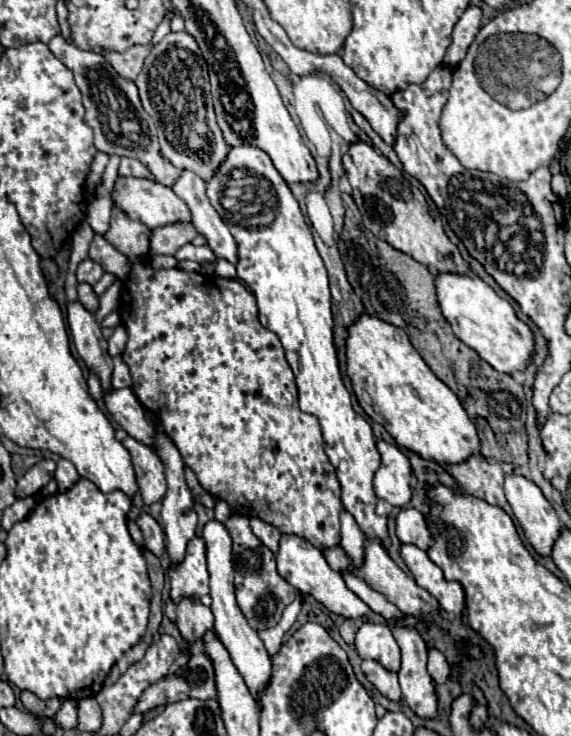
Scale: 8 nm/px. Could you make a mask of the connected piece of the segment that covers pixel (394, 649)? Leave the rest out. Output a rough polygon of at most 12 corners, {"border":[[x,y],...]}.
{"border":[[386,624],[356,632],[360,658],[400,668],[400,648]]}

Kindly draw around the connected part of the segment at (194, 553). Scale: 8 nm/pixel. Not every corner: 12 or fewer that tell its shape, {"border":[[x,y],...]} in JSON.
{"border":[[200,536],[168,568],[170,596],[208,594],[206,546]]}

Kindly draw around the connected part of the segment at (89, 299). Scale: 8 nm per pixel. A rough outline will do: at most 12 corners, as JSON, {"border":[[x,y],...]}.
{"border":[[78,284],[78,300],[92,312],[98,308],[98,296],[90,286]]}

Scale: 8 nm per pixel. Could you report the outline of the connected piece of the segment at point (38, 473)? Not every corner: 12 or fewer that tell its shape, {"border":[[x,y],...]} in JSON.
{"border":[[40,460],[18,478],[16,496],[38,494],[52,480],[54,460]]}

